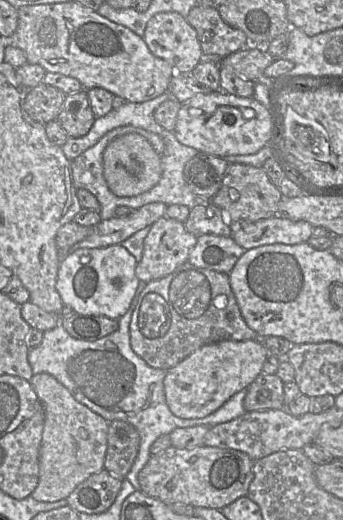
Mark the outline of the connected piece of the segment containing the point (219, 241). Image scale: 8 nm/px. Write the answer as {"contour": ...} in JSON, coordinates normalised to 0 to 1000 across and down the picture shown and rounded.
{"contour":[[[595,450],[574,456],[548,502],[580,515],[668,527],[714,483],[673,454]]]}

